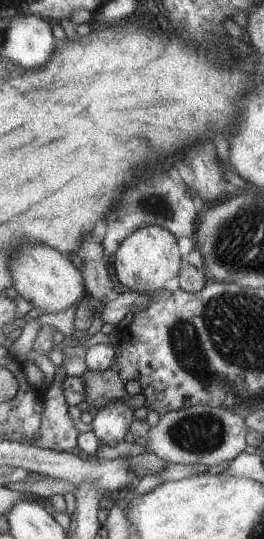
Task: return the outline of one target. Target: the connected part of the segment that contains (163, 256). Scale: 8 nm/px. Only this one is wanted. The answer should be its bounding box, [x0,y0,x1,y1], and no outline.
[115,226,182,295]

